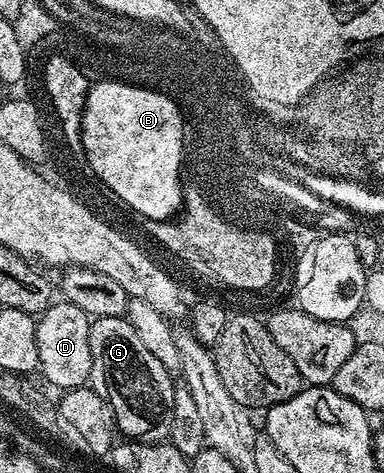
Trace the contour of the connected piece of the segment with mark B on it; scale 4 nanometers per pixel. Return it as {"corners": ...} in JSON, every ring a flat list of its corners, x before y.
{"corners":[[102,86,92,91,92,95,86,98,86,106,82,114,82,126,80,127,80,144,87,160,87,166,92,169,93,174,110,188,138,215,154,220,165,220,175,217,181,211,182,201,180,198,180,160,176,152,180,152,180,120,176,120,176,108,164,100,164,96,152,96,152,92,136,92,136,88,120,88,119,86]]}

